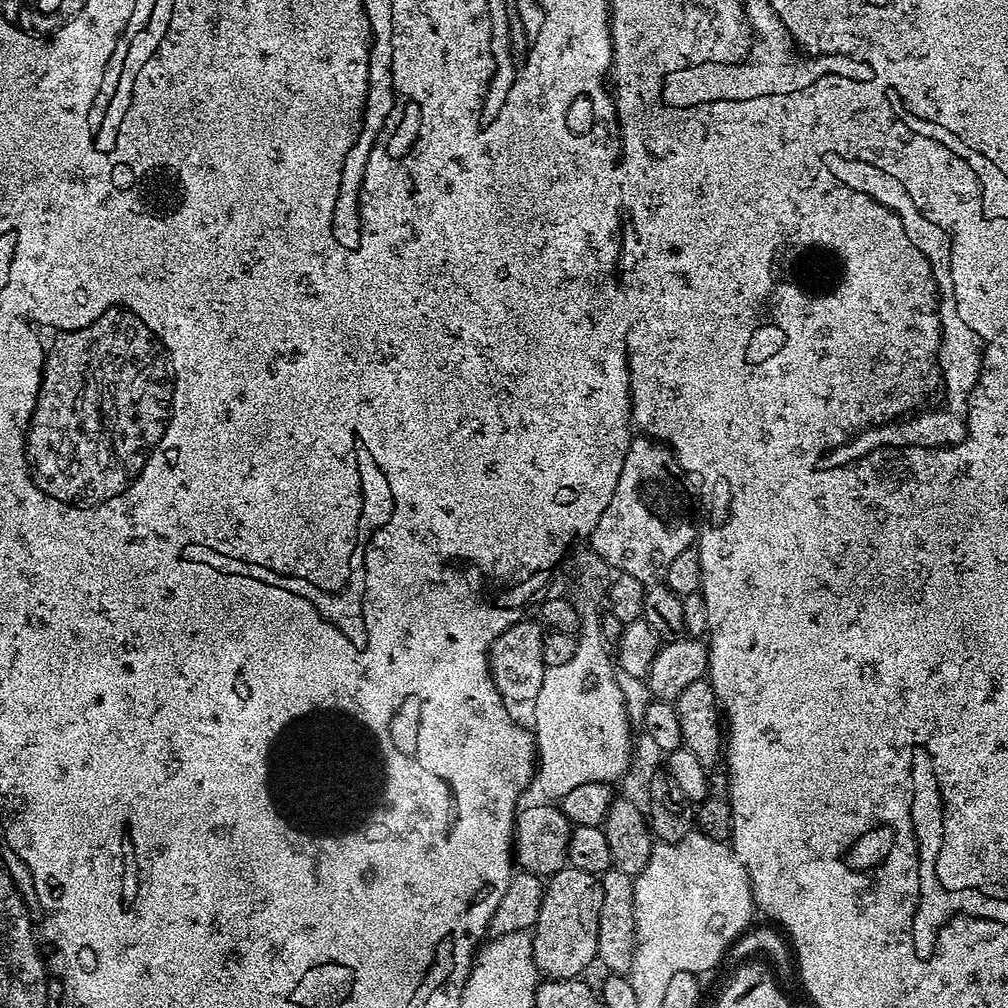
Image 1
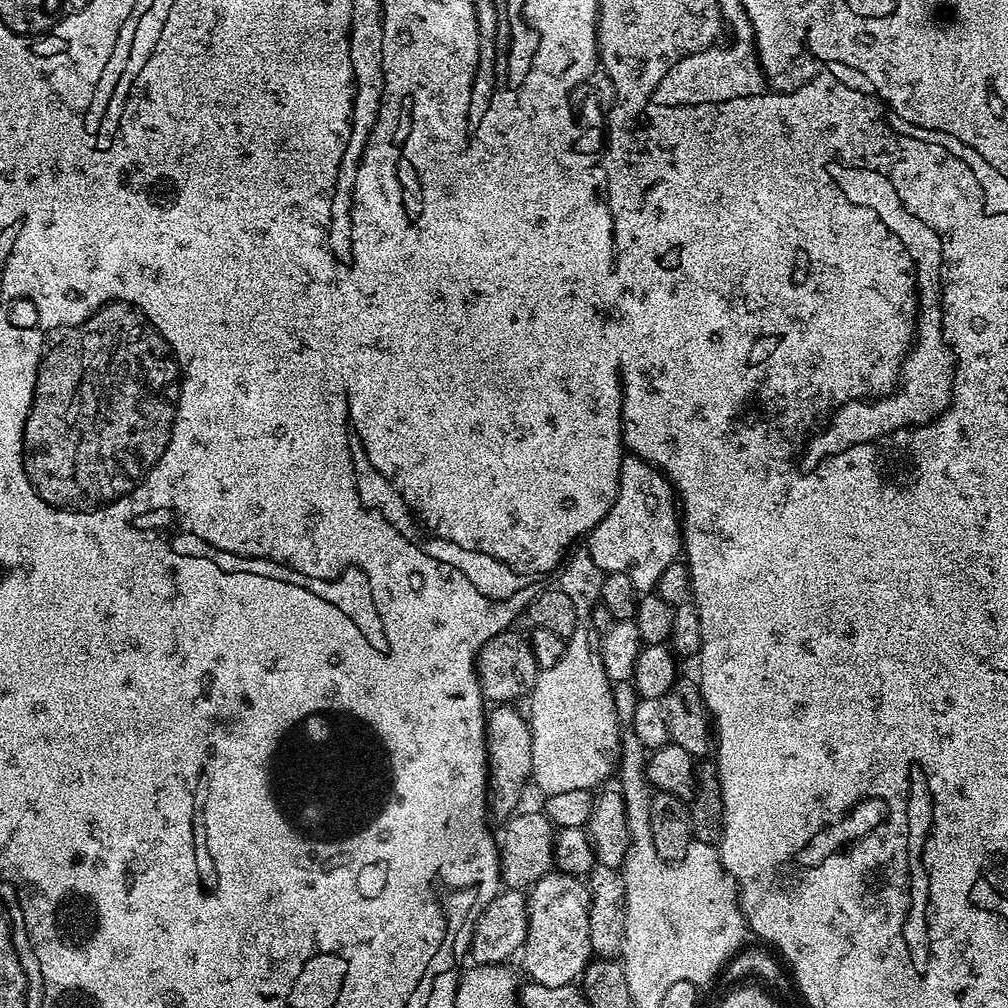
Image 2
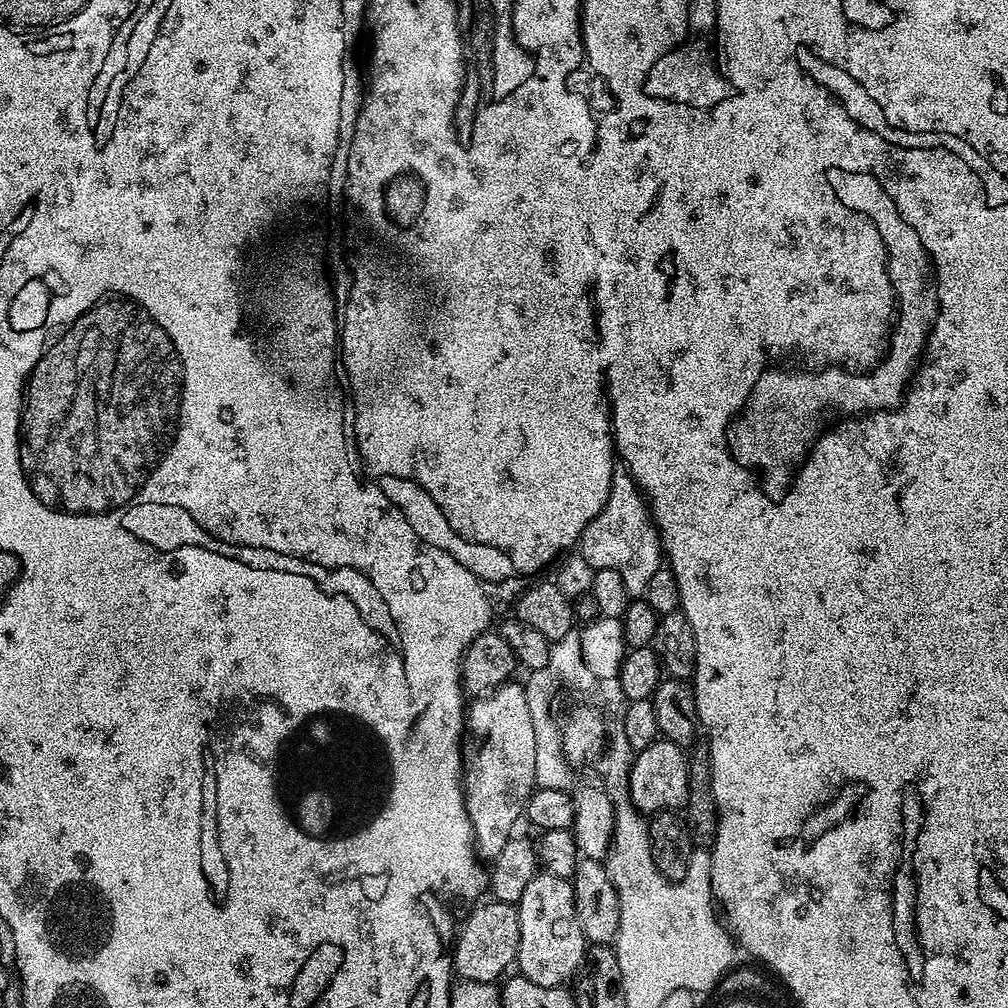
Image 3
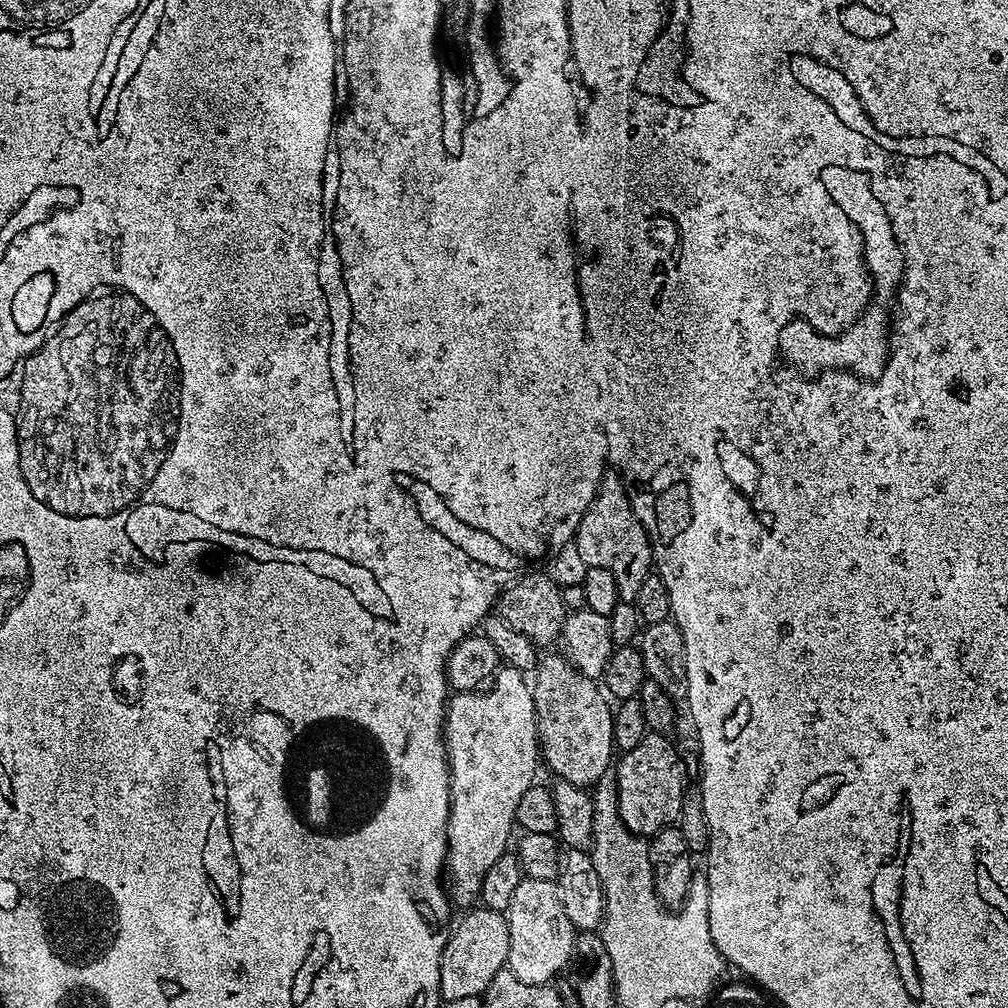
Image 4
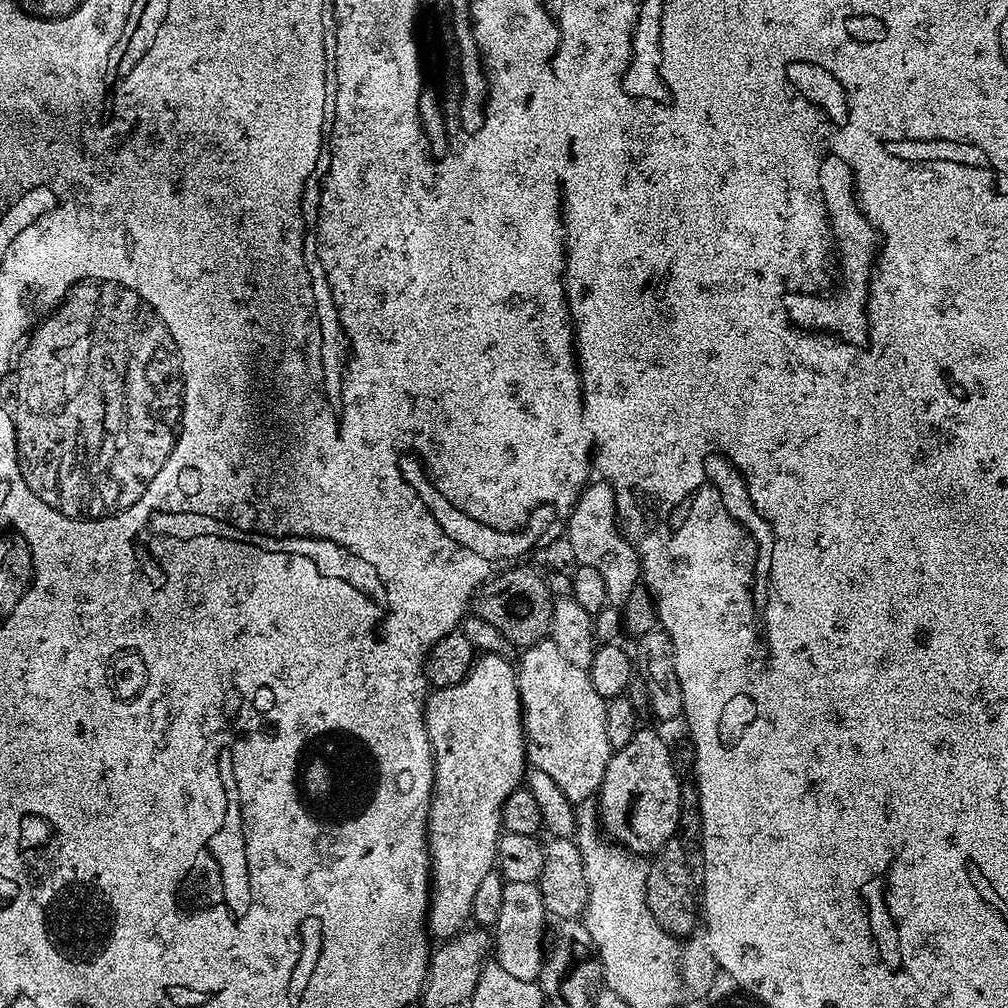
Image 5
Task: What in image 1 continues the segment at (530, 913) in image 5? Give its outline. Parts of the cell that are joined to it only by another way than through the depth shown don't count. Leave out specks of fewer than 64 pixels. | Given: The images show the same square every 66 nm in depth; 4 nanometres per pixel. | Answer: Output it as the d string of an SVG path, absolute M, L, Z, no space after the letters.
M566 866L562 870L558 870L553 876L547 877L546 887L544 889L544 897L542 898L542 906L538 910L538 918L532 932L532 953L534 954L534 962L537 969L549 980L574 980L585 975L584 971L591 966L592 960L598 956L598 914L602 910L602 890L604 887L600 884L600 876L595 872L587 872L586 870L578 870L571 866Z

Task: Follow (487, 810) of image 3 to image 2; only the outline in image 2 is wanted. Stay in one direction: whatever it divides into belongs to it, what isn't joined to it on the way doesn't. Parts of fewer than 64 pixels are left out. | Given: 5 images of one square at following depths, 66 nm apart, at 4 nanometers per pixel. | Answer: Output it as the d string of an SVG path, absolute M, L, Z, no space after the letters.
M496 706L487 713L488 725L488 770L490 773L490 808L501 818L507 818L517 811L516 803L520 800L520 791L524 783L529 783L532 774L532 731L528 728L527 719L515 712L512 706Z

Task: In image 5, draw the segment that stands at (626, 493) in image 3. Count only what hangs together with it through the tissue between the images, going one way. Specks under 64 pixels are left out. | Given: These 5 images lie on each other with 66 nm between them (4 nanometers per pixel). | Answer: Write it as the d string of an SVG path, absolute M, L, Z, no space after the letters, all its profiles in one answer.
M596 478L580 493L574 510L568 516L566 538L574 546L577 565L594 566L602 578L606 578L606 594L609 605L623 609L630 590L641 583L640 555L624 535L616 515L616 495L611 484L603 478Z

